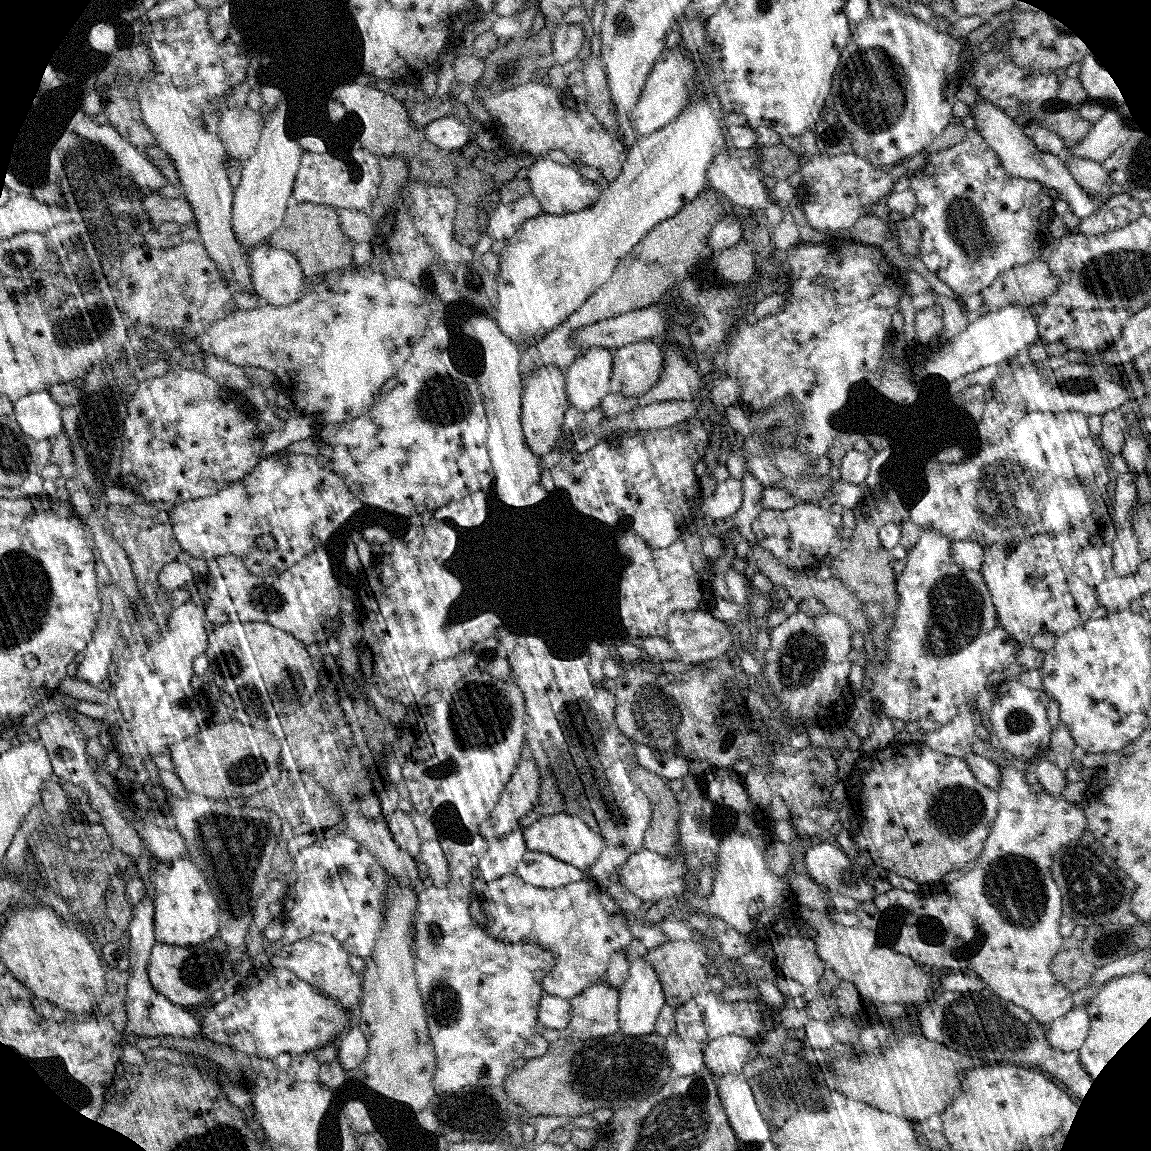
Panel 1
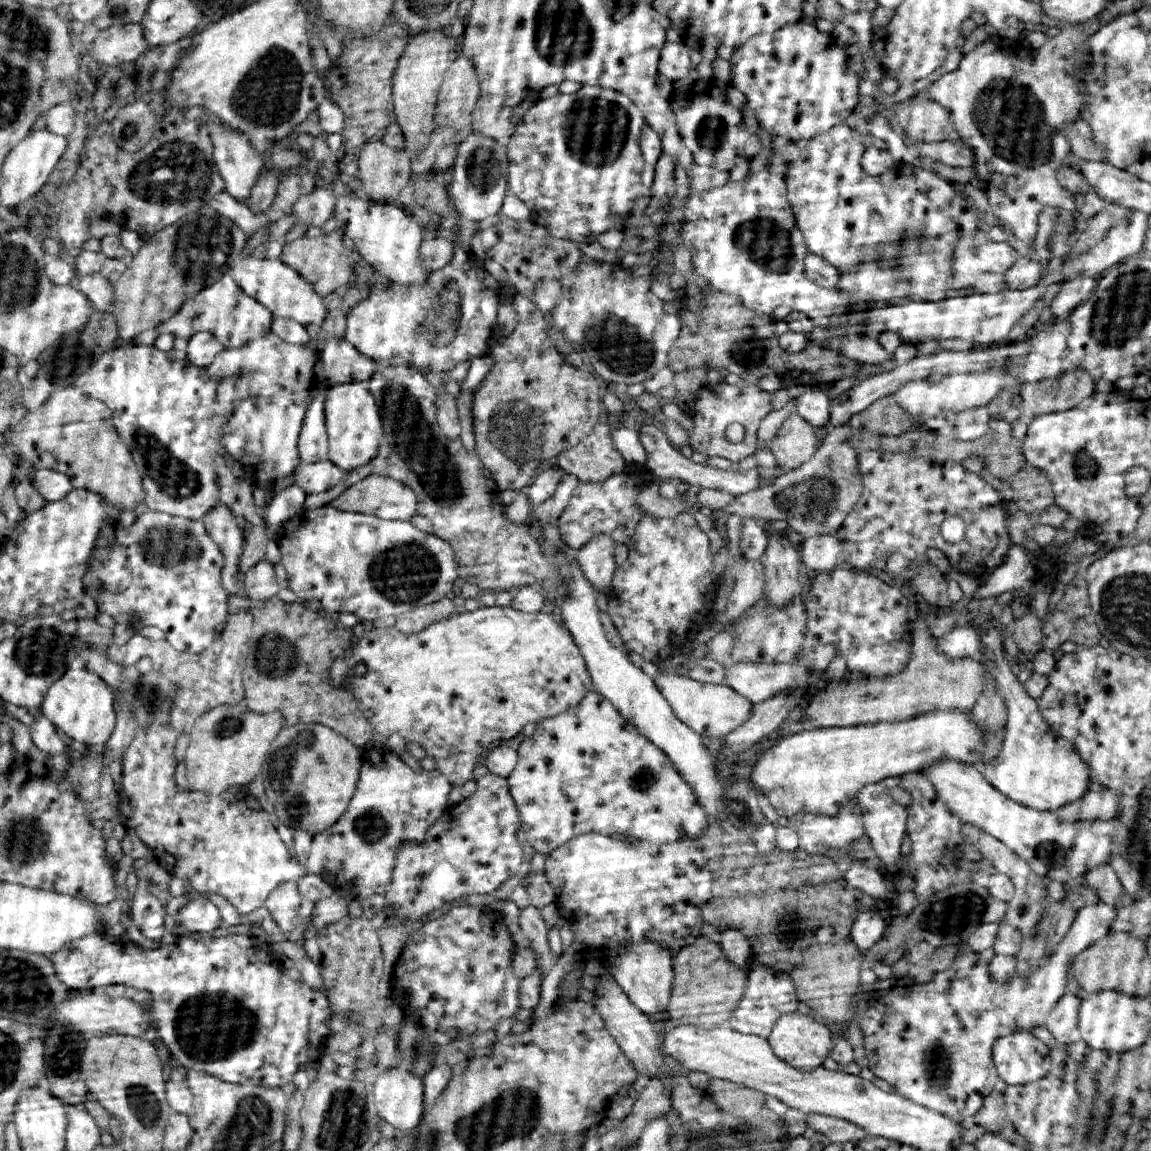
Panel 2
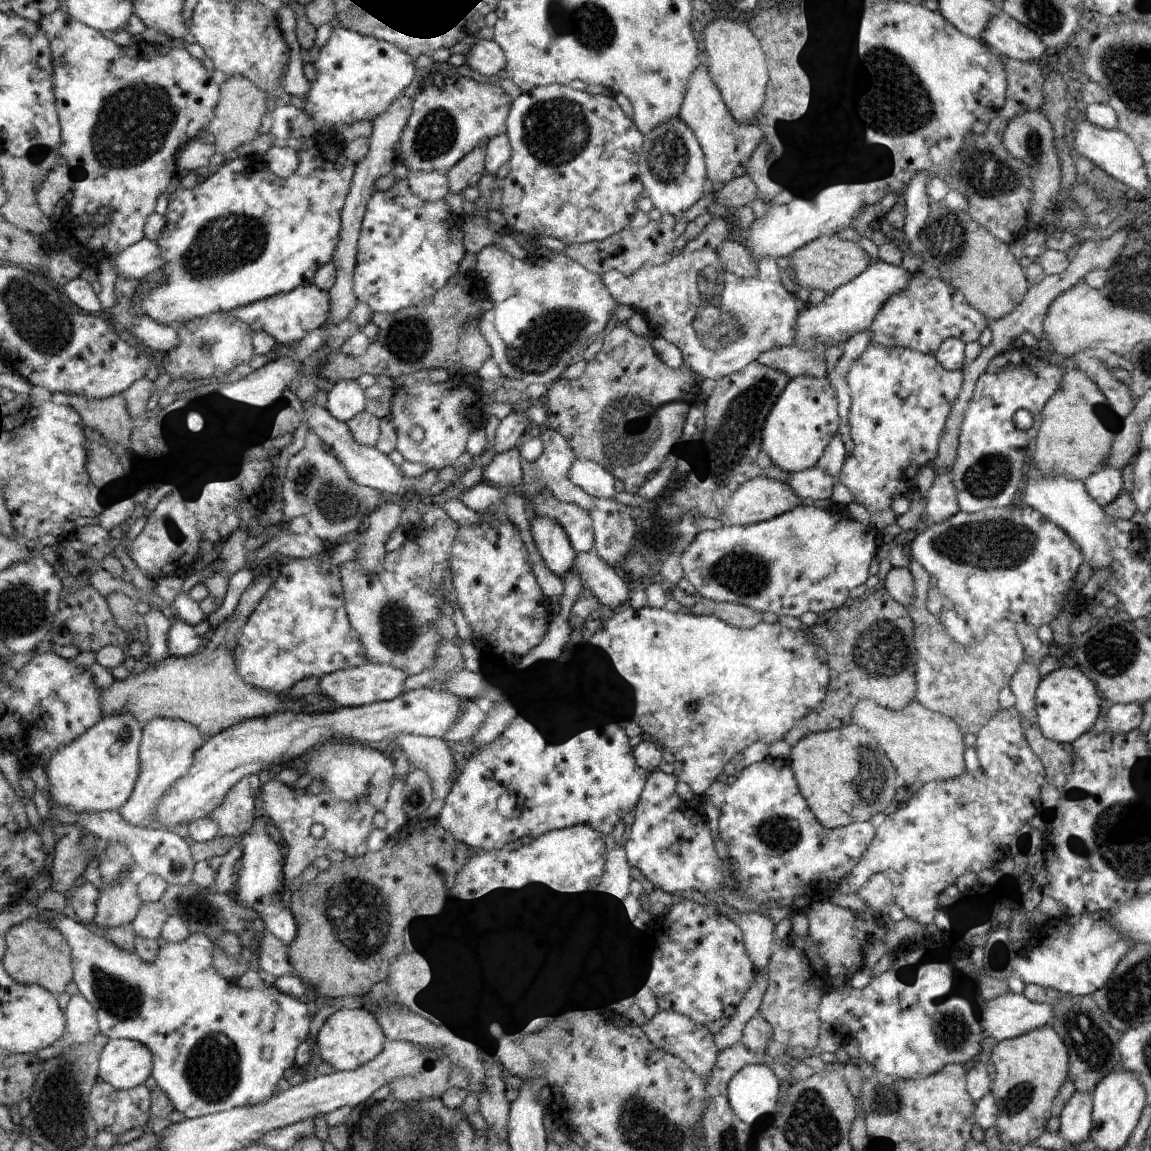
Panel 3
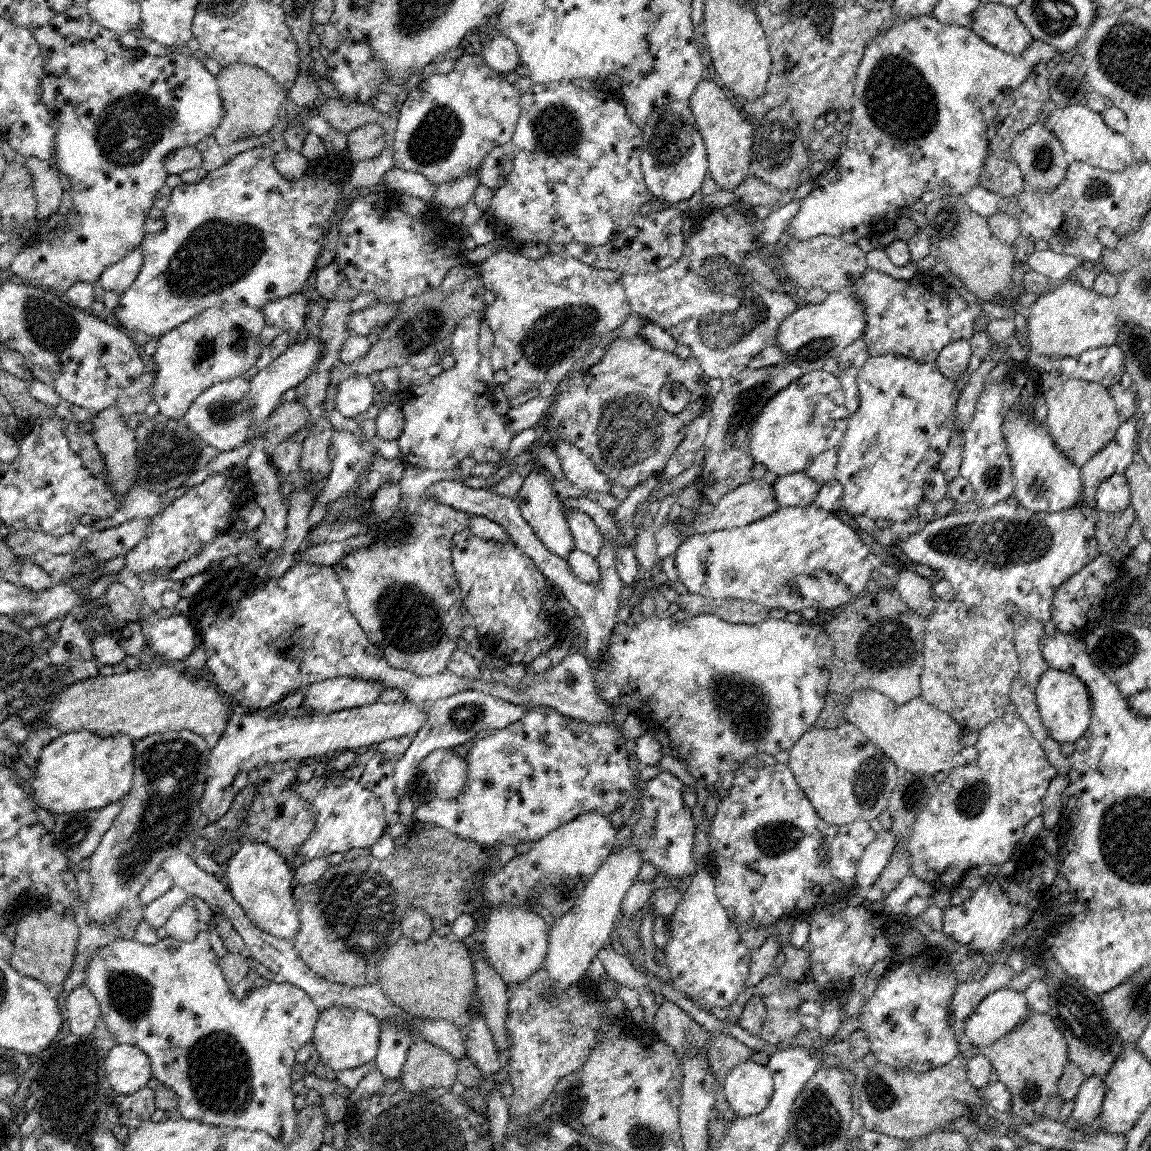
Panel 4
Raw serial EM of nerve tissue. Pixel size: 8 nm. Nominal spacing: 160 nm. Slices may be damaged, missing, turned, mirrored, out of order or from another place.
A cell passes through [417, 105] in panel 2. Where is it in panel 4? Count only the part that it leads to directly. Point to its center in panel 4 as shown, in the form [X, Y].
[740, 52]

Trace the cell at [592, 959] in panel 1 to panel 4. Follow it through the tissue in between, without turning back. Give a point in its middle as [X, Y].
[907, 410]

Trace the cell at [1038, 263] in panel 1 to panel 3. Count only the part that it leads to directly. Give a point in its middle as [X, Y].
[110, 417]

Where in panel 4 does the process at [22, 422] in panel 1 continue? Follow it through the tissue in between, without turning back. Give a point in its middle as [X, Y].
[747, 1089]

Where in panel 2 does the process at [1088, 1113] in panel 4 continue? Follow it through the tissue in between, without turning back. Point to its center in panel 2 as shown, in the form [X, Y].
[82, 1135]

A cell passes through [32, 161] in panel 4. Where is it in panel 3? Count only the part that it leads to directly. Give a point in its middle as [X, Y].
[60, 178]

